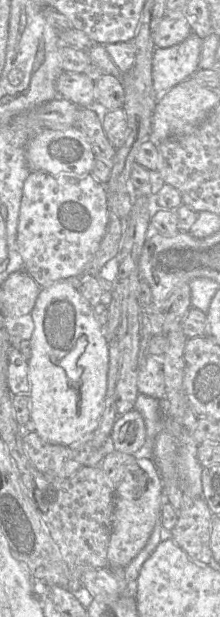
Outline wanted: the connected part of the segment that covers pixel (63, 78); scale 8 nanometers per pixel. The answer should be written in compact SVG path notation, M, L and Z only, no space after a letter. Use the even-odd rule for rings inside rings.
M62 72L56 81L59 96L82 107L96 103L95 82L84 73Z

